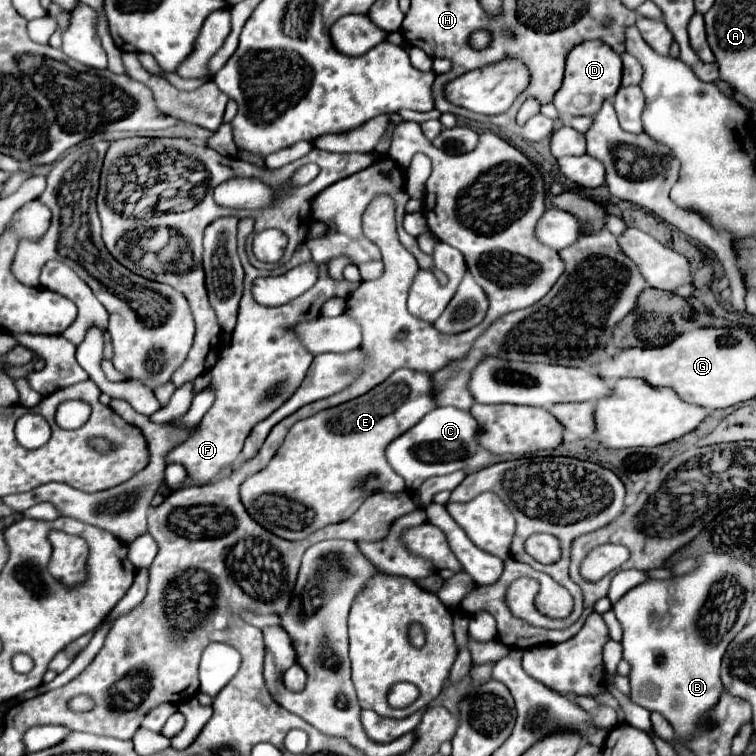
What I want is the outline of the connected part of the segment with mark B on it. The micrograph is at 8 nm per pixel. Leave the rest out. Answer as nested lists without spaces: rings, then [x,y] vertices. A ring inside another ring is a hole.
[[[706,553],[700,559],[698,569],[688,575],[674,577],[668,581],[650,579],[626,593],[616,605],[614,613],[624,629],[624,659],[632,665],[630,699],[646,707],[648,711],[658,711],[674,727],[676,745],[688,745],[688,741],[702,725],[704,715],[718,703],[724,687],[720,681],[720,663],[730,645],[730,641],[748,623],[748,611],[752,605],[754,571],[746,561],[732,559],[720,553]]]

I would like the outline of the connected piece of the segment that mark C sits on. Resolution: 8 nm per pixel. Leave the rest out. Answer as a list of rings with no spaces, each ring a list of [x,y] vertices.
[[[438,407],[422,417],[418,425],[394,439],[386,449],[386,459],[394,471],[404,477],[406,487],[414,491],[432,475],[448,475],[456,469],[464,469],[466,459],[478,449],[478,423],[470,411],[458,407]]]

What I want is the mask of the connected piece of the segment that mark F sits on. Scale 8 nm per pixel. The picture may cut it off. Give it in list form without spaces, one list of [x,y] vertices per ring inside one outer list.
[[[242,219],[238,225],[238,253],[246,271],[244,279],[244,295],[240,301],[238,311],[238,323],[230,339],[230,347],[220,351],[218,363],[212,367],[210,385],[208,389],[214,391],[214,405],[204,415],[204,419],[198,423],[194,433],[176,445],[166,455],[166,465],[180,463],[184,465],[188,477],[194,485],[206,485],[210,483],[222,469],[230,467],[244,445],[244,439],[252,431],[252,427],[260,421],[264,421],[270,413],[274,413],[286,399],[292,397],[292,393],[302,383],[314,355],[300,343],[296,325],[302,321],[312,321],[320,315],[322,305],[332,297],[350,297],[360,283],[352,281],[336,281],[328,275],[328,265],[320,265],[320,277],[312,289],[308,289],[304,295],[296,297],[296,303],[286,303],[280,307],[266,307],[254,301],[252,297],[252,283],[260,275],[270,275],[270,271],[254,269],[246,255],[246,237],[254,233],[254,219]]]

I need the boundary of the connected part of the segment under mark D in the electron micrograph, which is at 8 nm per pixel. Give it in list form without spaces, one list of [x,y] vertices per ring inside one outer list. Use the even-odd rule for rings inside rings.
[[[584,41],[572,49],[572,53],[566,57],[566,73],[564,83],[558,89],[554,97],[554,105],[560,111],[560,115],[596,115],[602,103],[620,87],[622,77],[622,59],[618,53],[614,53],[606,43],[602,41]]]

